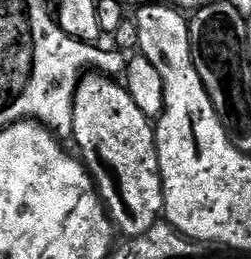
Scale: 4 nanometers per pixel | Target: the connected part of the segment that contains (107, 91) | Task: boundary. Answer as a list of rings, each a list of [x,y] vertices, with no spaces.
[[[99,73],[85,74],[76,87],[70,139],[76,142],[75,150],[92,174],[100,200],[121,236],[144,235],[161,222],[164,186],[158,165],[154,123],[142,109],[138,109],[138,105],[134,105],[134,97],[130,97],[123,82]]]

